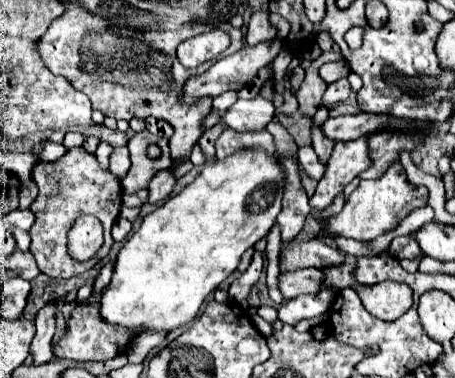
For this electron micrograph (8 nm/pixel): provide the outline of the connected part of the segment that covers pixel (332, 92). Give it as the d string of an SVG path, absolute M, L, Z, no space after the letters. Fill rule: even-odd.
M338 79L338 81L334 81L334 83L328 85L328 89L326 89L324 97L322 97L322 103L326 107L334 107L336 103L346 101L348 95L350 95L350 83L348 83L348 79Z

